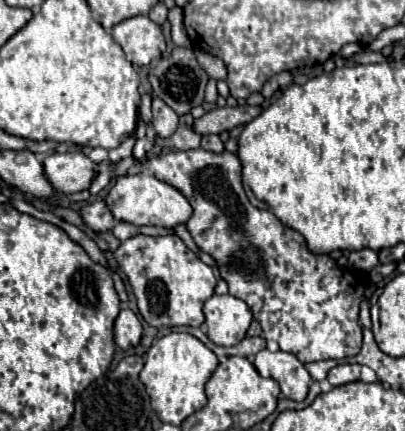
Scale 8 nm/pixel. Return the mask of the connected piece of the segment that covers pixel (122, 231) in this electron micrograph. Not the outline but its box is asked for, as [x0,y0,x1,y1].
[112,222,138,241]

